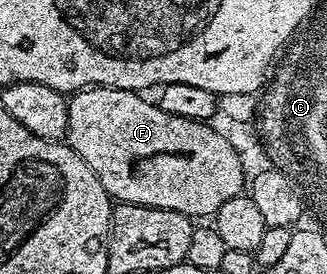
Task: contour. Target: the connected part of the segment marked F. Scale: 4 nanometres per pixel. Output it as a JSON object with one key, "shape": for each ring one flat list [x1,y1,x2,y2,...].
{"shape":[[86,87,73,92,68,99,68,129,65,142,78,154,80,161,100,177,100,185,118,203,135,203,145,207,159,207,191,217,213,217,232,197,243,194,248,175,242,172,238,151,210,123,188,121,164,113,157,102,150,103,139,92,116,91,112,87]]}

